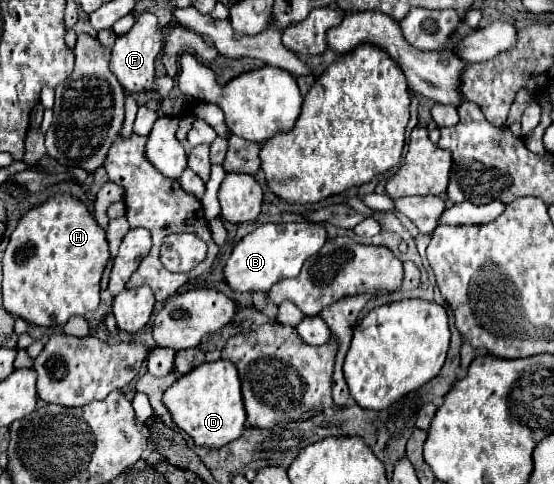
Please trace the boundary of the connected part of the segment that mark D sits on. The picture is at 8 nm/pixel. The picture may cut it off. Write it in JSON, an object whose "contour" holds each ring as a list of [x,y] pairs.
{"contour":[[[229,360],[205,362],[193,368],[193,372],[181,376],[173,386],[167,388],[163,402],[171,410],[175,424],[187,432],[197,446],[219,448],[239,438],[245,430],[247,412],[243,406],[241,382],[237,368]]]}

